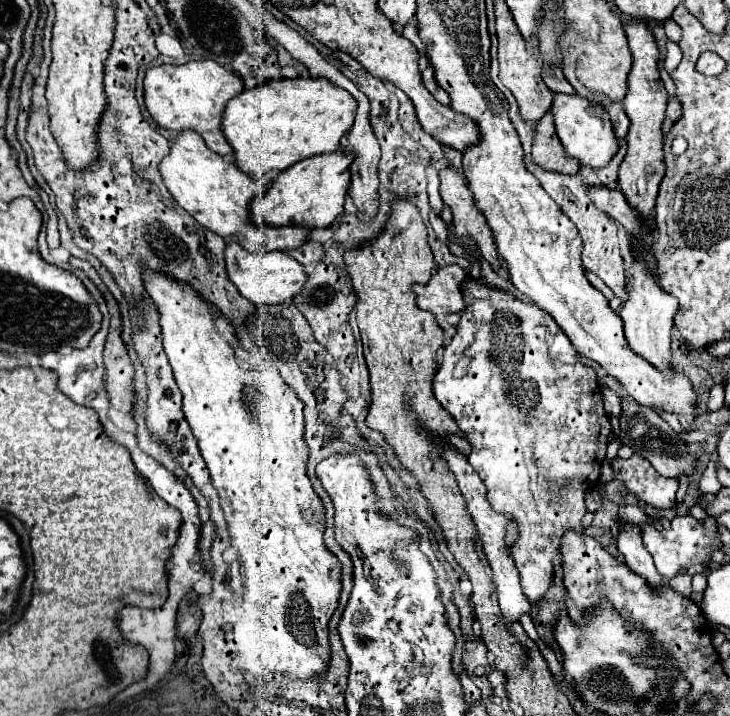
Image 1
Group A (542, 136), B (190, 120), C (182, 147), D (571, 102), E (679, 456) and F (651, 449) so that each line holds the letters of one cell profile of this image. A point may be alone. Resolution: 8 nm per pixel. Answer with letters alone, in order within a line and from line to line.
A
B
C
D
E F

